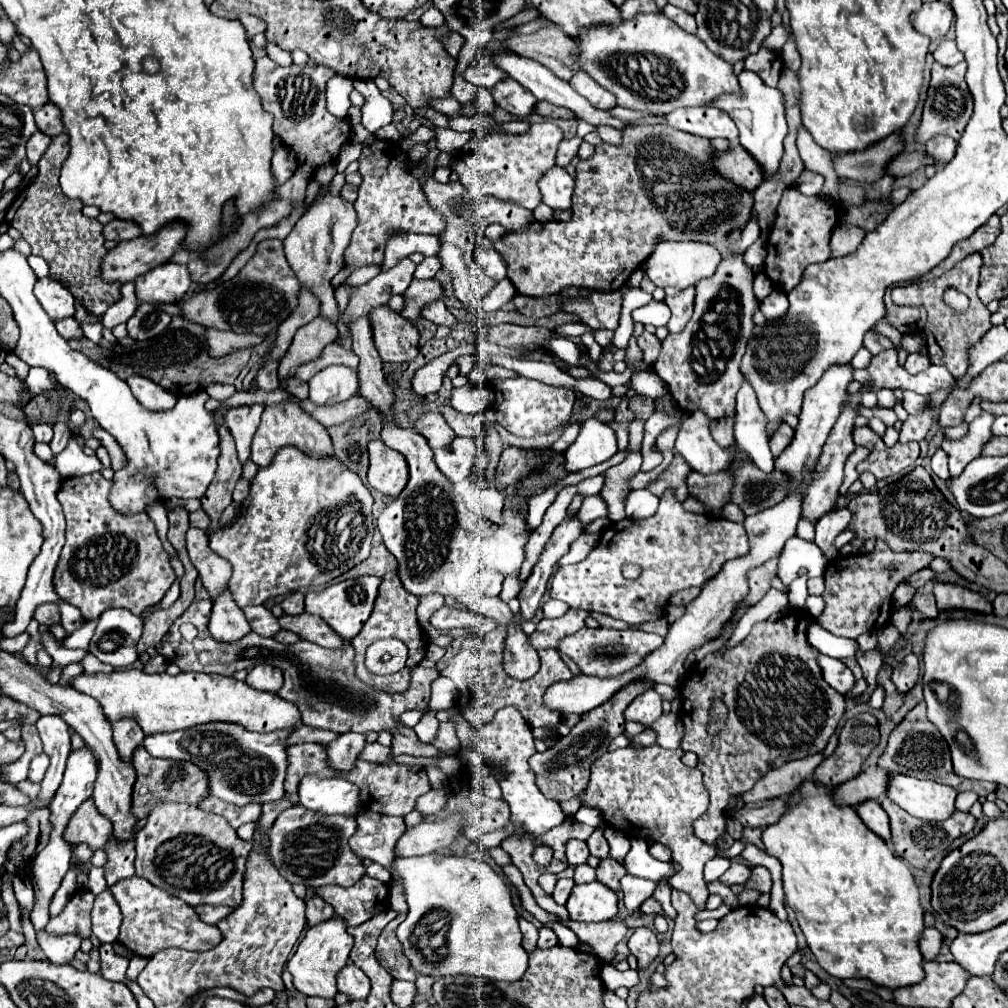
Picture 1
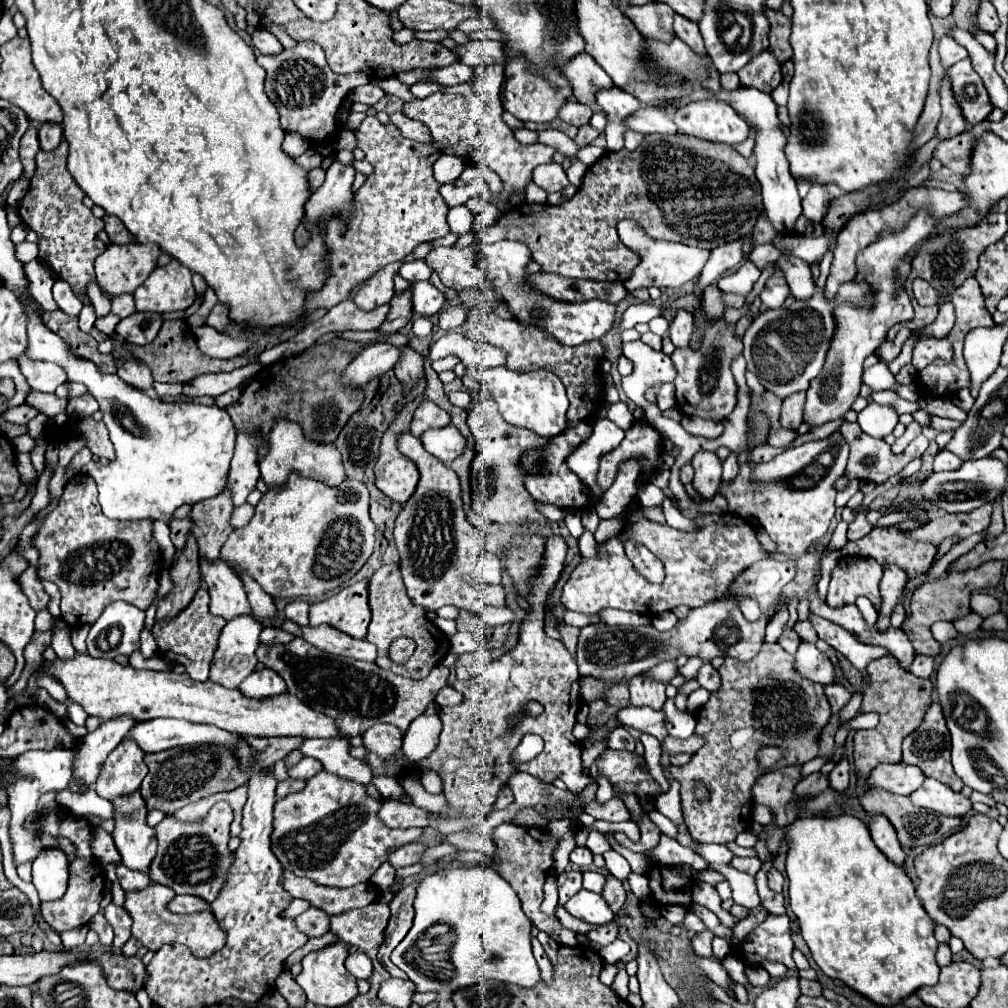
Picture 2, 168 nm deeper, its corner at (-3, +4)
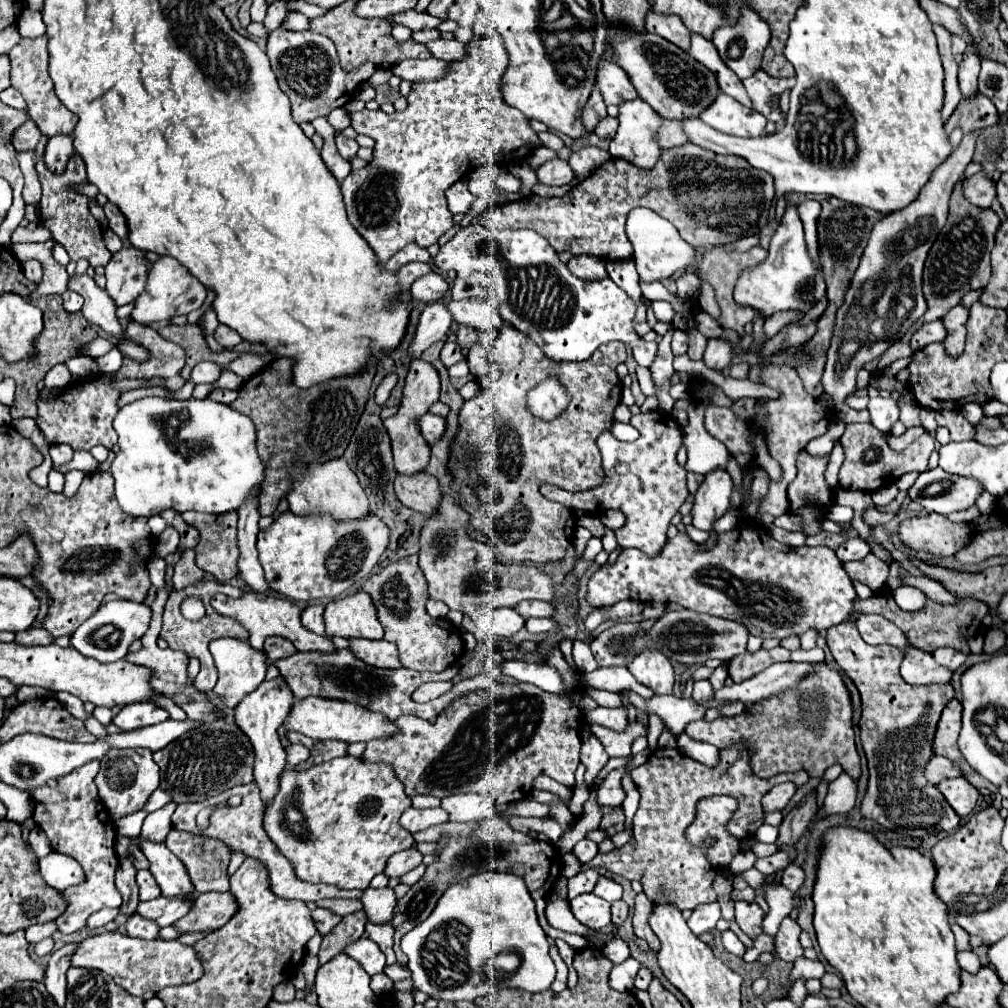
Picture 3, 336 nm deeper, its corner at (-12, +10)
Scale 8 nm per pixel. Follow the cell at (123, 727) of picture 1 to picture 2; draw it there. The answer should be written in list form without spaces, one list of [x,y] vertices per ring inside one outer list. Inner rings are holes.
[[[121,741],[101,767],[95,791],[103,799],[117,799],[135,793],[147,775],[143,751],[133,741]]]

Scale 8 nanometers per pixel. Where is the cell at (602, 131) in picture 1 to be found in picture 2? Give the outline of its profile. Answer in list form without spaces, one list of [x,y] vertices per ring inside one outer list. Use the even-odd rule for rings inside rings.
[[[627,131],[625,133],[625,149],[627,151],[635,151],[643,143],[643,139],[645,139],[645,135],[641,135],[637,131]]]

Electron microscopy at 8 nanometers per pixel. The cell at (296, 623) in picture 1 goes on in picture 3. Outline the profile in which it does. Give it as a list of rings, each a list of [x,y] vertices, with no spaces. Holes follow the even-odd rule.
[[[348,639],[350,641],[350,651],[366,661],[368,665],[382,667],[382,669],[396,669],[400,667],[398,661],[398,649],[390,641],[384,639]]]

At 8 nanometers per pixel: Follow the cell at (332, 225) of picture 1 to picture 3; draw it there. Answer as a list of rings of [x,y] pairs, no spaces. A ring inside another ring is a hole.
[[[336,135],[336,147],[338,147],[338,153],[346,159],[346,161],[350,161],[352,157],[356,157],[356,151],[358,151],[358,143],[356,143],[356,139],[346,139],[344,135]]]

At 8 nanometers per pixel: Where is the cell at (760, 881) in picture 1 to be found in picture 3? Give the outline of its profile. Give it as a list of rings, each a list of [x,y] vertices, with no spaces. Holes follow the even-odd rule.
[[[788,865],[784,869],[784,877],[782,877],[782,885],[790,891],[798,891],[798,887],[804,881],[804,871],[798,865]]]

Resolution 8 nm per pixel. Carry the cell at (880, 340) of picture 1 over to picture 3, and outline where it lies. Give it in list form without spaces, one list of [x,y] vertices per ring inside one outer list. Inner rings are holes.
[[[932,321],[932,323],[924,323],[918,331],[914,331],[912,339],[910,339],[910,347],[912,351],[918,351],[934,341],[940,341],[946,335],[946,329],[942,325],[942,321]]]

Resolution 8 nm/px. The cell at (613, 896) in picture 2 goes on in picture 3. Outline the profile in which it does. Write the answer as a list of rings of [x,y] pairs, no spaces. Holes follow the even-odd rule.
[[[624,899],[612,901],[612,923],[620,927],[622,921],[626,919],[626,915],[628,915],[628,905],[624,903]]]

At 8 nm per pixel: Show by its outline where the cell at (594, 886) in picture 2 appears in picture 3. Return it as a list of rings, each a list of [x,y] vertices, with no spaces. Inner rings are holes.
[[[600,875],[598,883],[596,883],[596,887],[594,887],[594,893],[596,893],[598,897],[606,899],[606,901],[616,901],[616,899],[622,897],[622,887],[620,887],[620,883],[616,883],[614,879]]]

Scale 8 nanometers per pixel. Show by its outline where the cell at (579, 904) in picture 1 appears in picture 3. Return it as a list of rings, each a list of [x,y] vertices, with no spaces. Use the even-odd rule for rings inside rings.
[[[584,893],[584,895],[570,899],[570,909],[572,909],[574,917],[590,929],[600,931],[606,925],[610,925],[610,917],[612,917],[610,903],[600,899],[594,893]]]

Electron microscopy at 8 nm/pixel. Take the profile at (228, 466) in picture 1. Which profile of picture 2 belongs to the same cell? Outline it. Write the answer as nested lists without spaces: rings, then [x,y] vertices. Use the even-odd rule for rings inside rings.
[[[225,489],[223,495],[193,505],[189,513],[189,519],[193,521],[191,535],[197,539],[201,559],[209,563],[221,559],[219,551],[227,541],[229,533],[233,531],[229,523],[231,513],[233,513],[233,503],[231,503],[229,489]]]

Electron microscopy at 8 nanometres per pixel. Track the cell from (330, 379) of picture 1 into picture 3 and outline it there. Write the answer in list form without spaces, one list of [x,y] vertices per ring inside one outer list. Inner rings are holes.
[[[444,303],[428,305],[420,315],[420,327],[408,347],[412,357],[420,357],[432,343],[444,339],[448,335],[448,327],[452,323],[452,315],[448,313]]]

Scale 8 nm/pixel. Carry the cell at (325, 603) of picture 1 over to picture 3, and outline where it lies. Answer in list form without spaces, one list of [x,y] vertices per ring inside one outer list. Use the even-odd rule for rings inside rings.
[[[364,591],[330,601],[324,611],[324,625],[328,637],[338,635],[348,639],[350,637],[382,639],[384,635],[376,607],[370,595]]]

